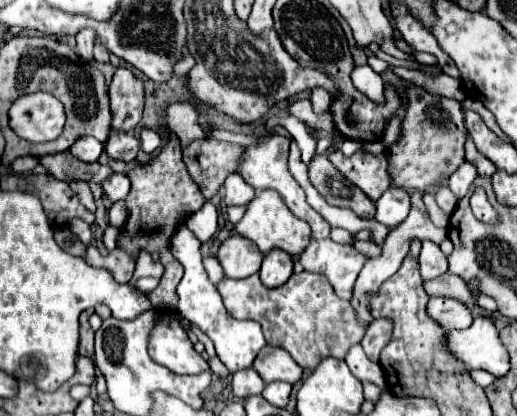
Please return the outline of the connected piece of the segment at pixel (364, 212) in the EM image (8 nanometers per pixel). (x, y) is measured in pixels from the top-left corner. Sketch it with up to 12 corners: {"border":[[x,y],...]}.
{"border":[[345,141],[309,163],[313,187],[329,205],[347,207],[363,219],[375,217],[373,201],[329,161]]}

